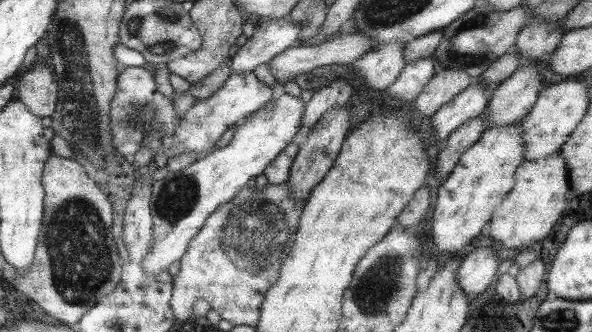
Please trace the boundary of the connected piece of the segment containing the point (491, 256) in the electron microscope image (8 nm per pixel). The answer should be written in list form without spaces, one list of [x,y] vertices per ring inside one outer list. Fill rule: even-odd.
[[[494,245],[473,249],[470,253],[468,251],[463,256],[462,266],[456,269],[460,288],[468,296],[482,294],[492,284],[500,262],[501,258],[498,257]]]

